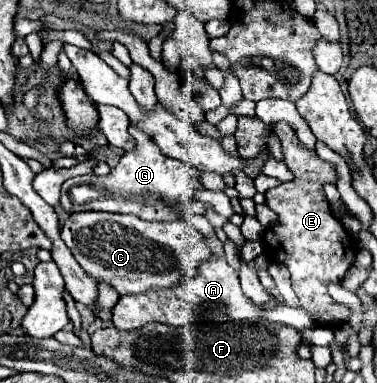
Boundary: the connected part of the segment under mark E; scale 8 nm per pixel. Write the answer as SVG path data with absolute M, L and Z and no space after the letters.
M276 124L274 132L282 140L284 162L296 174L296 178L266 192L266 204L278 214L278 224L268 228L262 238L264 254L290 270L292 288L296 290L300 308L308 310L318 324L334 326L338 322L346 322L350 316L350 308L332 300L332 296L328 294L328 282L342 282L346 270L354 264L358 244L332 214L330 204L322 192L322 186L326 182L336 182L336 172L328 162L306 150L288 124Z

